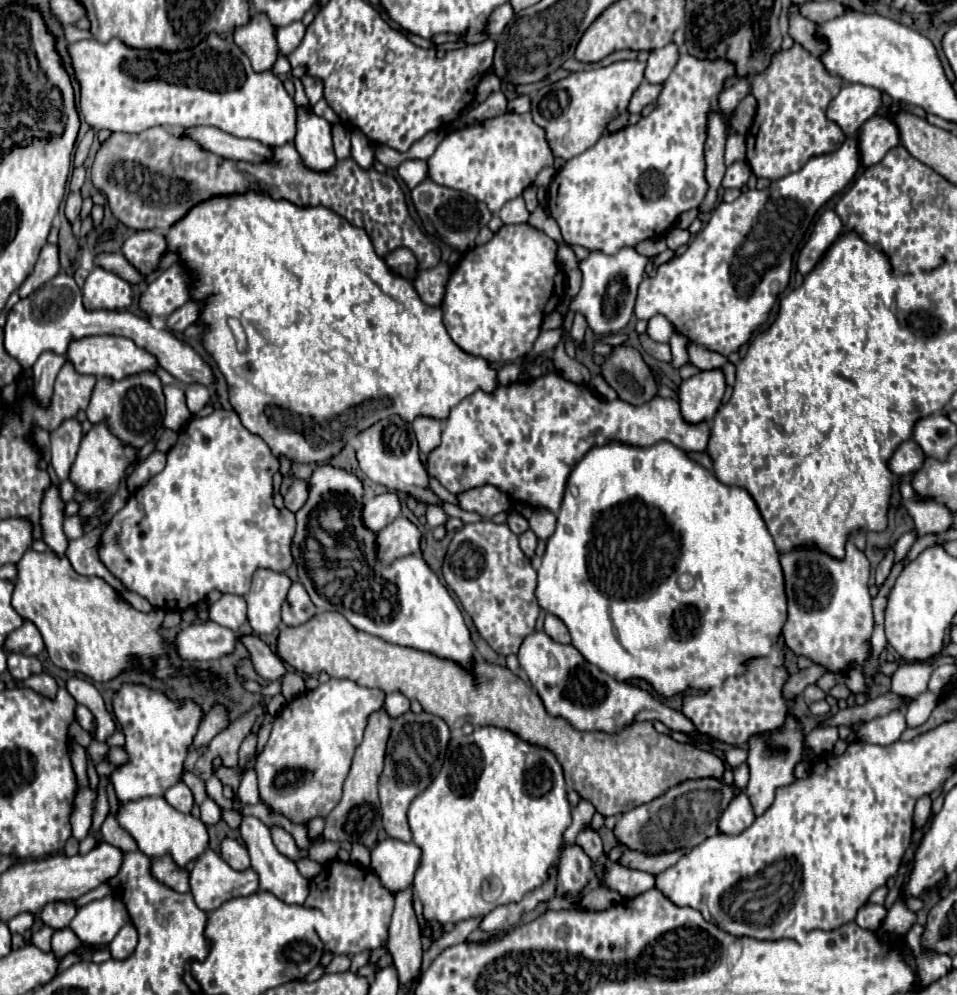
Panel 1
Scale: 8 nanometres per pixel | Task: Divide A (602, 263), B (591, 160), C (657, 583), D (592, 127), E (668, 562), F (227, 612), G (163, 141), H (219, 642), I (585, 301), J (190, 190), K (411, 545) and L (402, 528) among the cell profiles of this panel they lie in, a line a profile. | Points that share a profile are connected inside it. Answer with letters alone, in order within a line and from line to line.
A I
B
C E
D
F
G J
H
K L

